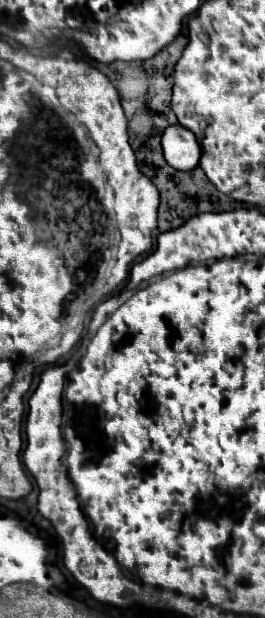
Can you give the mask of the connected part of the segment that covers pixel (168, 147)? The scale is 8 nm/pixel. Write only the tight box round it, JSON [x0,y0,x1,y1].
[161,125,201,171]

